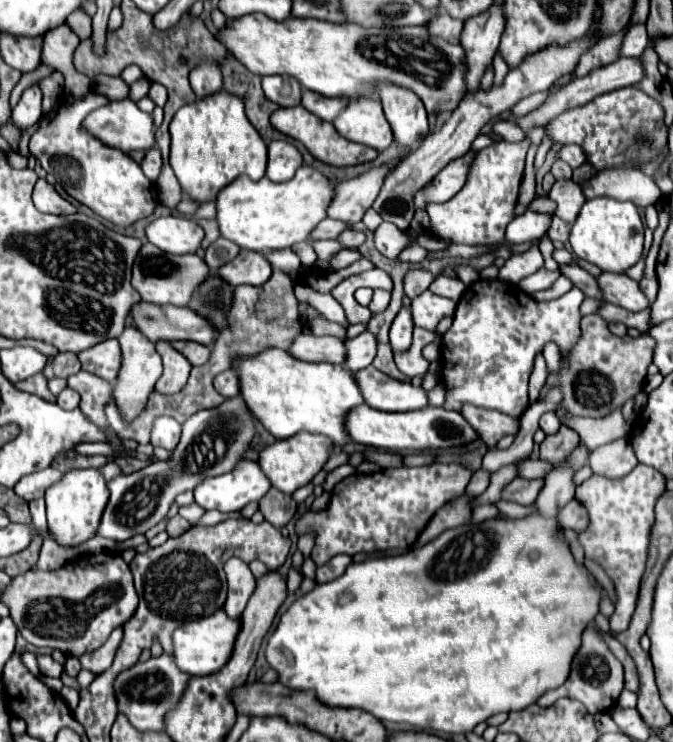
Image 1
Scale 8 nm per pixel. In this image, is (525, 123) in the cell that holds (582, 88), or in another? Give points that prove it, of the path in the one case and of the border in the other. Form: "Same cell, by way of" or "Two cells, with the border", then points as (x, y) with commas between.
Same cell, by way of (554, 102)

